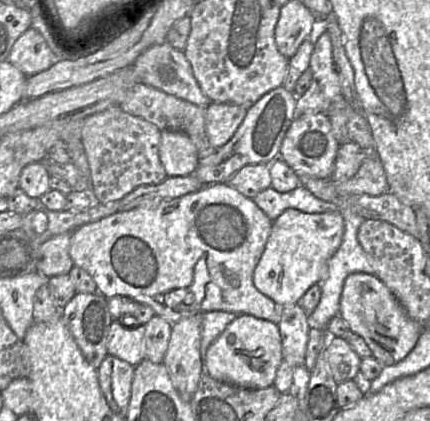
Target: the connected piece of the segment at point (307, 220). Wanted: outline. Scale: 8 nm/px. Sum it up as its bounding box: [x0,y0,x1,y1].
[253,210,344,306]

